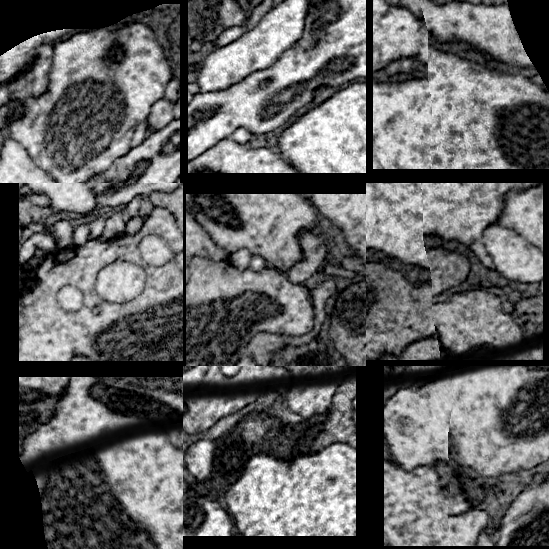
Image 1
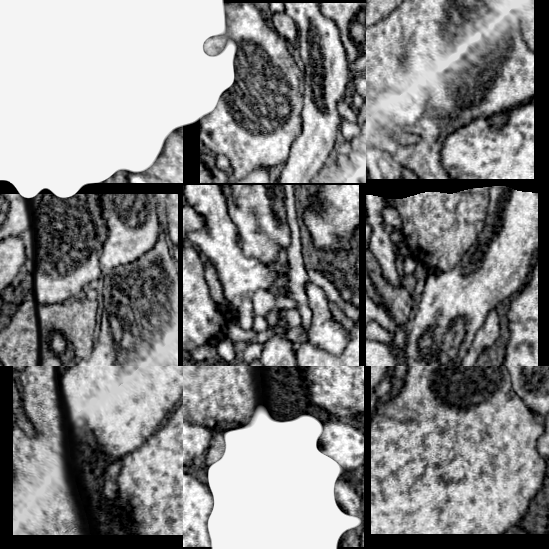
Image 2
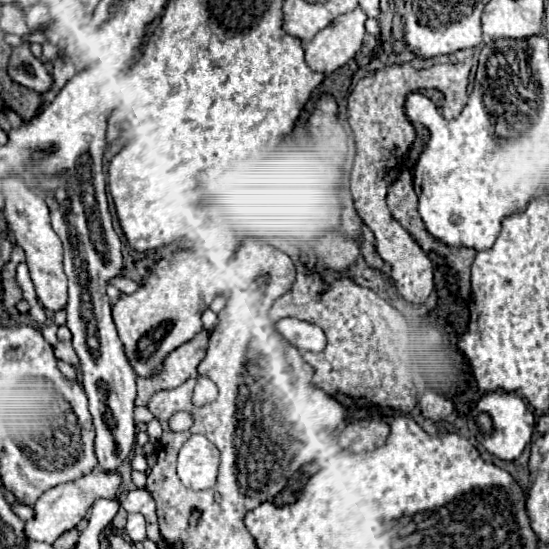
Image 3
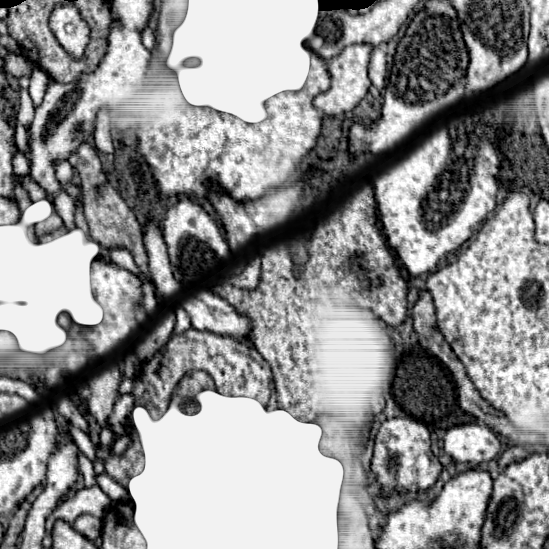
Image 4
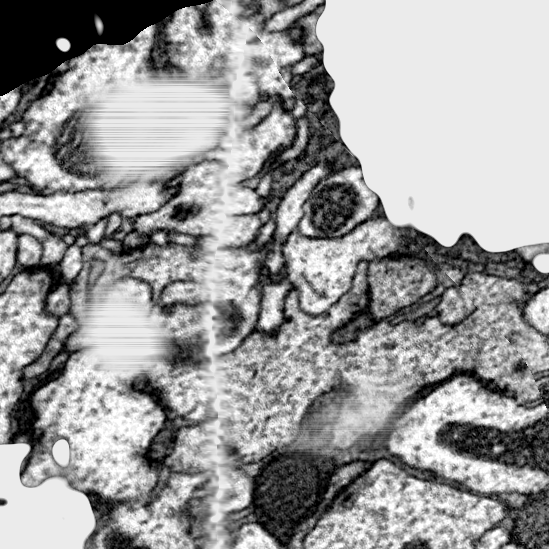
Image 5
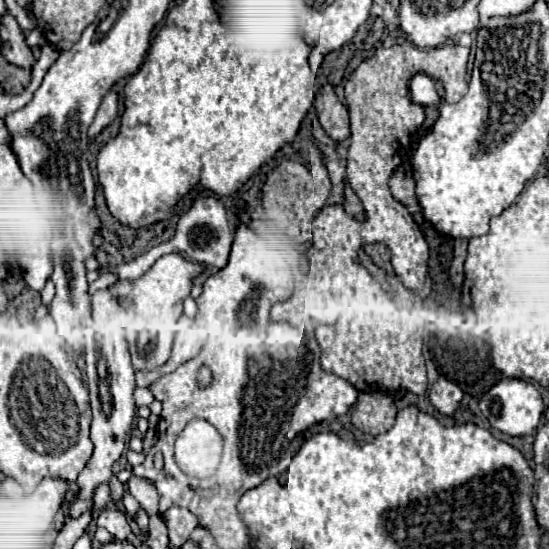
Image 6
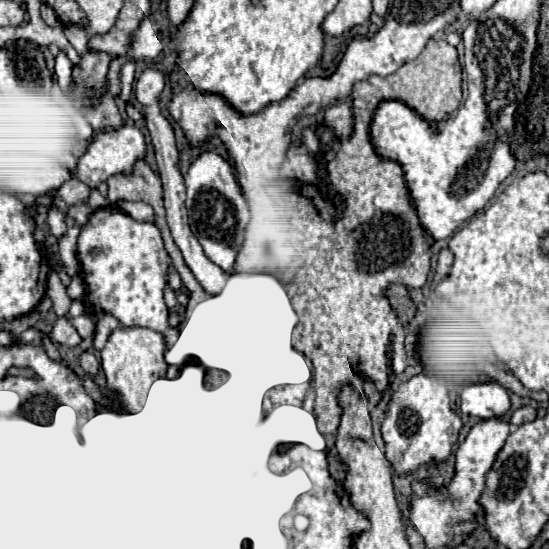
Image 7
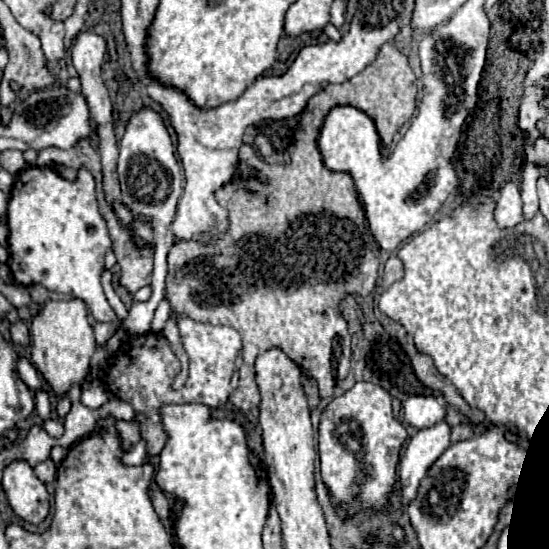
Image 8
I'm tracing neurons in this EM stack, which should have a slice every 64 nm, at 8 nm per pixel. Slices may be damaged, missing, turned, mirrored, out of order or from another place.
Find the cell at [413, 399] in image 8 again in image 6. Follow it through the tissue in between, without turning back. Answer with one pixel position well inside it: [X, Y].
[513, 407]

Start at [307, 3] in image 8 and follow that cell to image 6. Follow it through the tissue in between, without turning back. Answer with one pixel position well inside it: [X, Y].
[335, 27]

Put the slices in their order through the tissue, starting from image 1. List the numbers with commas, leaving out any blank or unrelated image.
1, 3, 6, 2, 5, 4, 7, 8

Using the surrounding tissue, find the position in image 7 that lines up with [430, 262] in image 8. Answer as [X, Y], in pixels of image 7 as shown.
[482, 249]

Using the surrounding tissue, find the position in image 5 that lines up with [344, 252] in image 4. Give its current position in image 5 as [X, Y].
[374, 377]

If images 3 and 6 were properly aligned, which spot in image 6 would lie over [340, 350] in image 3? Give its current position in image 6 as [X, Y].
[354, 329]

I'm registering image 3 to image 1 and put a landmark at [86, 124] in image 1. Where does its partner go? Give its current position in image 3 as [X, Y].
[48, 424]

